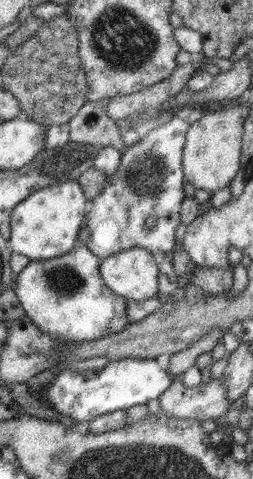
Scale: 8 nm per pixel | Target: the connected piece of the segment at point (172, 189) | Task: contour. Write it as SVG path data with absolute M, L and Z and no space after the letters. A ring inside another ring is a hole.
M174 115L148 130L140 142L128 146L121 154L116 173L108 175L101 192L88 201L88 214L85 216L84 227L88 231L85 246L94 255L103 260L127 249L147 249L157 263L159 292L166 294L179 288L178 274L173 266L173 253L178 243L174 235L181 223L181 207L185 198L182 152L189 125L185 115ZM148 217L156 219L152 230L144 228Z

